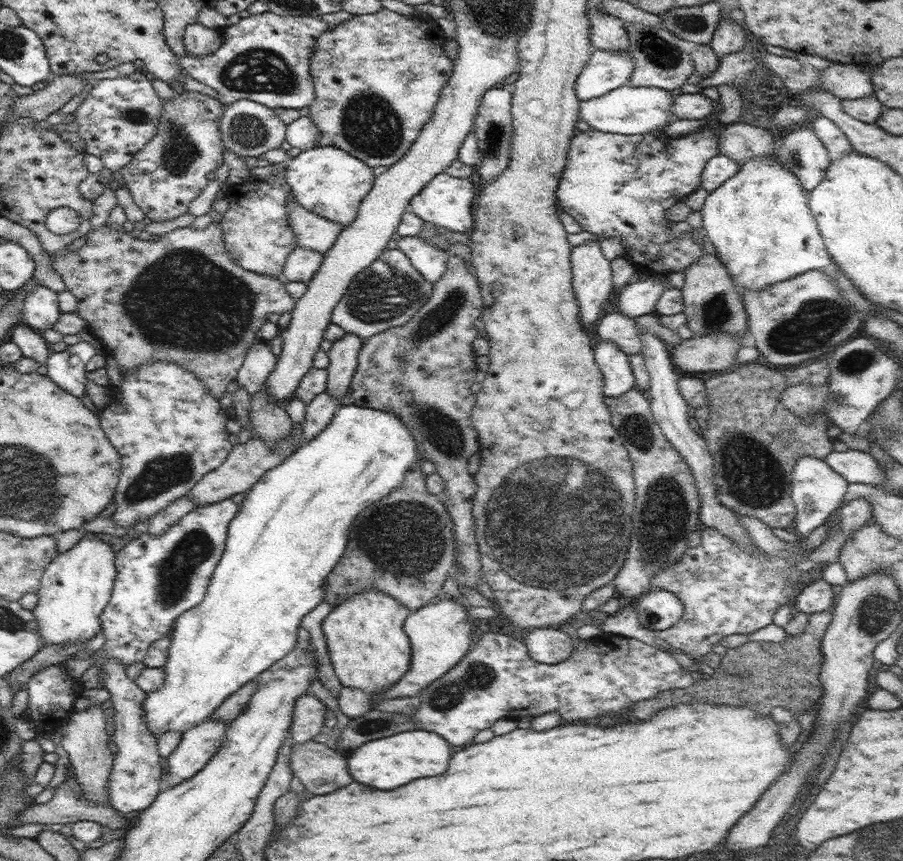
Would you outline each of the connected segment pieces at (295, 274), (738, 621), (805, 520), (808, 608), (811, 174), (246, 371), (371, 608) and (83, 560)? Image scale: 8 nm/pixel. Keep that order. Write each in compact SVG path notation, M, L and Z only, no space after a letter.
M296 248L286 259L283 279L308 284L316 271L320 269L320 263L324 260L323 256L314 250Z
M706 528L701 532L701 540L698 546L686 548L686 552L680 556L680 560L658 572L652 578L653 589L658 588L672 592L681 600L684 607L682 619L674 624L674 627L664 631L652 631L641 626L635 606L622 606L619 613L610 614L600 629L603 634L610 634L617 637L635 638L643 643L649 644L656 649L666 649L673 654L686 654L701 660L706 654L712 652L712 646L724 636L730 634L752 634L770 624L773 624L773 615L778 607L783 606L787 598L782 594L784 582L787 581L787 569L793 565L794 560L788 560L780 556L772 556L758 550L748 552L746 548L740 548L734 544L728 536L718 532L715 528Z
M804 456L799 458L792 471L792 500L796 508L796 529L802 538L808 537L812 530L826 522L833 510L841 507L849 482L823 459Z
M823 578L817 579L806 586L796 598L798 611L810 615L816 612L832 611L836 602L836 596L832 592L832 586Z
M800 128L778 140L780 159L810 192L820 185L831 159L824 144L810 128Z
M256 340L248 349L234 381L252 397L264 389L266 377L274 371L276 361L278 357L270 350L268 343Z
M378 589L354 594L333 607L321 628L335 675L342 685L378 696L406 675L411 647L403 626L410 614L408 607Z
M82 532L82 538L71 549L59 553L44 569L40 579L39 602L33 608L38 633L44 647L50 644L86 642L101 633L100 616L109 604L116 579L116 552L112 543Z

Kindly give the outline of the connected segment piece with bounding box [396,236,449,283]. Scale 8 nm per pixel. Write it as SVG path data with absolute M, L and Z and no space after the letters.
M403 236L396 246L424 276L424 280L435 283L446 272L448 254L424 242L419 236Z

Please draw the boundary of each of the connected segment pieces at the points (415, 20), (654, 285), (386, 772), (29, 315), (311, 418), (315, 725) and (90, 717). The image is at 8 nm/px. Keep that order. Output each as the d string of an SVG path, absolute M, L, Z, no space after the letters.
M380 8L378 12L372 14L355 15L352 20L346 20L334 29L327 29L318 36L314 46L314 54L310 56L310 79L314 85L314 100L310 109L309 118L314 125L319 128L319 142L317 146L334 146L342 151L348 152L351 156L365 162L370 167L390 167L391 164L398 162L406 155L410 146L416 141L420 135L421 128L426 125L434 113L434 106L438 103L440 95L442 95L442 87L446 87L446 81L450 79L452 71L454 71L454 62L448 58L444 52L444 42L447 37L438 28L435 20L428 16L402 16L398 12Z
M667 274L655 277L649 276L628 284L620 291L614 300L614 310L628 315L630 318L643 314L655 313L655 306L664 292L664 286L668 281Z
M412 730L412 732L400 732L388 738L372 740L362 744L358 750L347 754L348 772L354 780L376 786L380 790L392 790L396 786L404 786L410 782L410 778L426 778L426 776L438 776L446 772L448 760L450 760L449 742L434 732L424 730Z
M41 284L24 298L21 320L42 333L58 322L61 313L57 293Z
M326 392L316 395L312 402L306 405L304 422L301 422L304 442L312 440L326 428L340 405L341 400Z
M304 694L294 703L291 716L290 736L296 743L312 741L325 726L325 714L328 708L314 694Z
M95 702L82 712L75 712L70 716L70 721L58 728L62 736L62 748L69 756L69 764L74 768L74 774L82 786L84 798L94 800L96 804L110 804L108 797L108 780L110 778L114 753L108 749L111 727L107 715L100 702Z

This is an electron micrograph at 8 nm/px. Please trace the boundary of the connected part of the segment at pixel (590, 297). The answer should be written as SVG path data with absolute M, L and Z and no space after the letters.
M590 241L572 247L571 270L573 274L572 288L574 288L574 296L578 300L578 306L580 306L580 324L584 327L595 326L600 320L602 306L608 299L612 299L610 295L612 290L616 289L613 284L611 261L604 257L600 242Z

